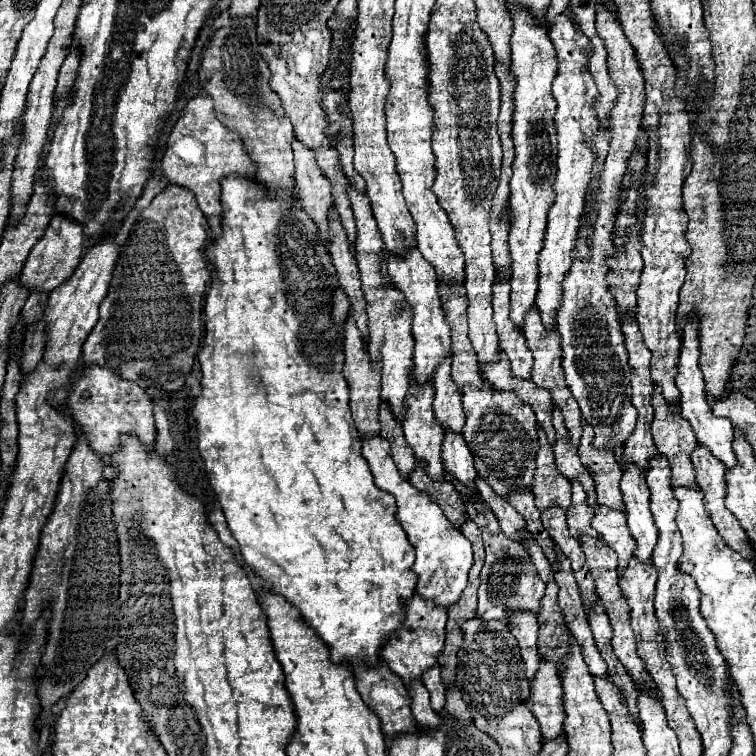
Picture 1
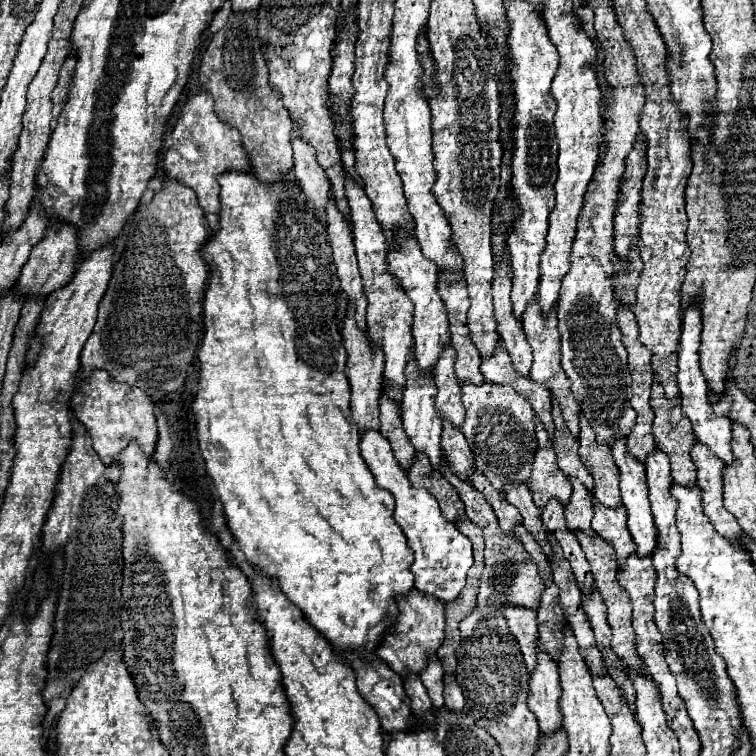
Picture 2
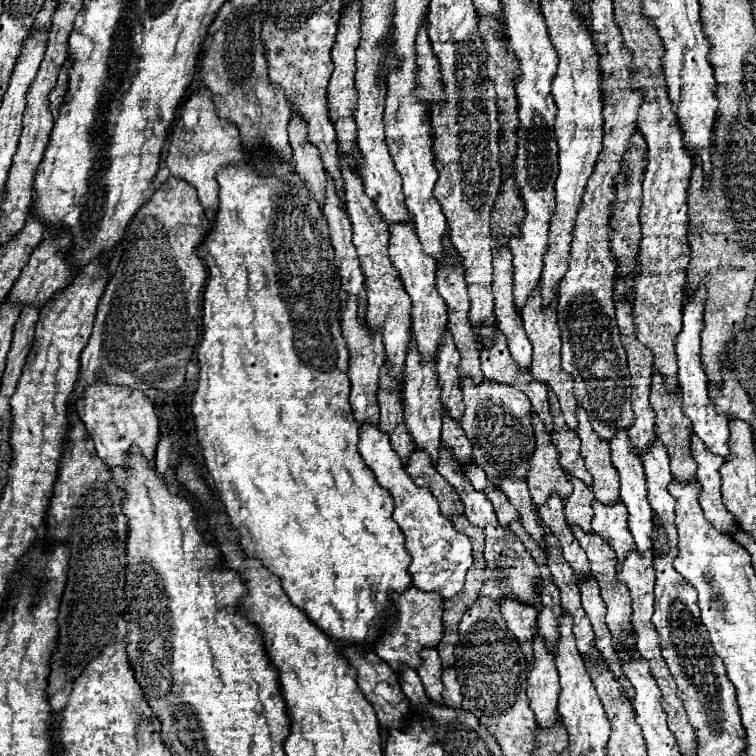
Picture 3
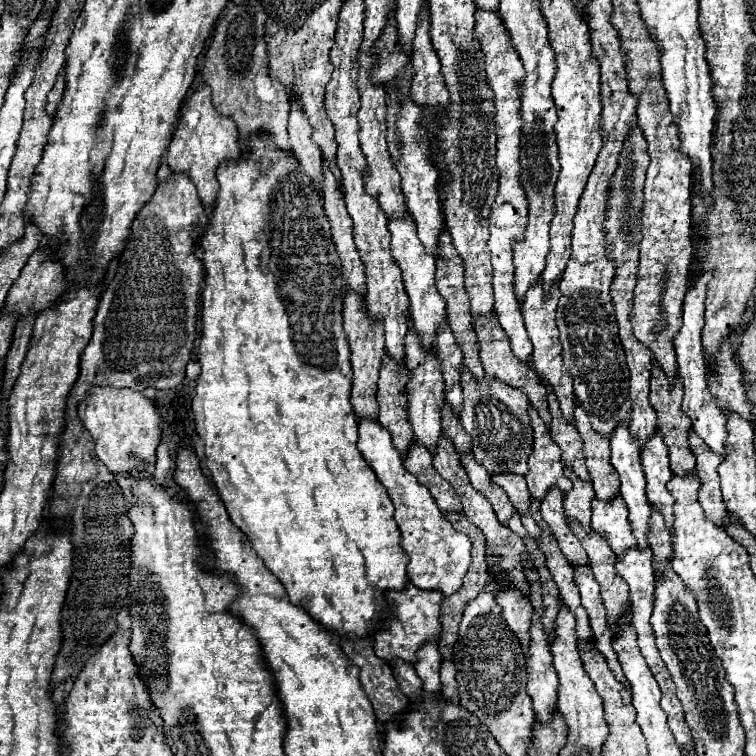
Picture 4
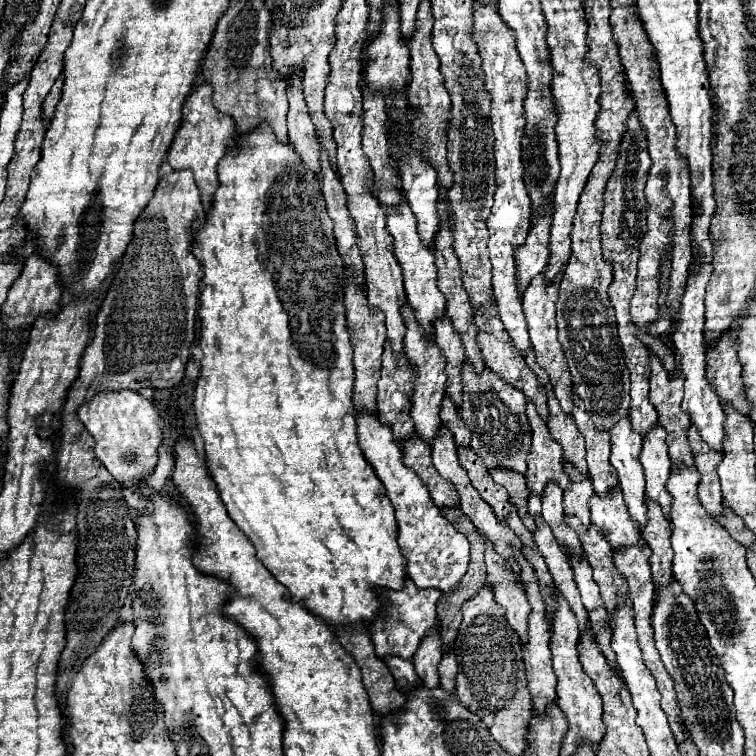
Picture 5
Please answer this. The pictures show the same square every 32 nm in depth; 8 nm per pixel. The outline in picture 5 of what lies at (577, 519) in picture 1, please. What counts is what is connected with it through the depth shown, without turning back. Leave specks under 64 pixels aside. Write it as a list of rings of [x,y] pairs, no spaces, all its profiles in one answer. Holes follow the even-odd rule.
[[[568,462],[564,464],[564,472],[572,480],[572,488],[564,492],[564,512],[568,516],[580,518],[584,526],[590,526],[590,504],[588,504],[588,500],[594,496],[592,480],[580,476],[580,472],[576,472]]]

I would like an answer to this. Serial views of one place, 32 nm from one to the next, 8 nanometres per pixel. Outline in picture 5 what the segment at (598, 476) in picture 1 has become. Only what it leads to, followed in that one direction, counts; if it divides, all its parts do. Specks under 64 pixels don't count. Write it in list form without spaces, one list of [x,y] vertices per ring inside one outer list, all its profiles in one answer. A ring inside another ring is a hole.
[[[574,394],[574,422],[586,440],[586,462],[594,482],[596,496],[608,496],[618,486],[616,470],[610,464],[610,436],[594,428],[590,416],[584,410],[584,402]]]

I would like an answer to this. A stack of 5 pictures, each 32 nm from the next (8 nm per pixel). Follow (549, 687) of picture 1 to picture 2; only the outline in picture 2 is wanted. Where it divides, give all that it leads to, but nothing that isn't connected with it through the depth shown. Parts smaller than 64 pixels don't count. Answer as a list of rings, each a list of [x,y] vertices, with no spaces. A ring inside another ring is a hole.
[[[538,650],[538,666],[530,676],[528,708],[536,714],[544,736],[552,736],[562,728],[564,716],[560,712],[560,696],[558,664]]]

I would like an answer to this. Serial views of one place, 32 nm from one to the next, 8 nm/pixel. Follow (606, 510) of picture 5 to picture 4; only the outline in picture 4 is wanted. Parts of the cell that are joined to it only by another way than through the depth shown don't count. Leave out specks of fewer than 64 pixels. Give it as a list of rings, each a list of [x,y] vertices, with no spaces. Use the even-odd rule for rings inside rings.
[[[620,496],[614,502],[592,500],[592,528],[608,540],[618,558],[622,558],[626,550],[636,548],[636,538],[628,524],[628,510]]]

